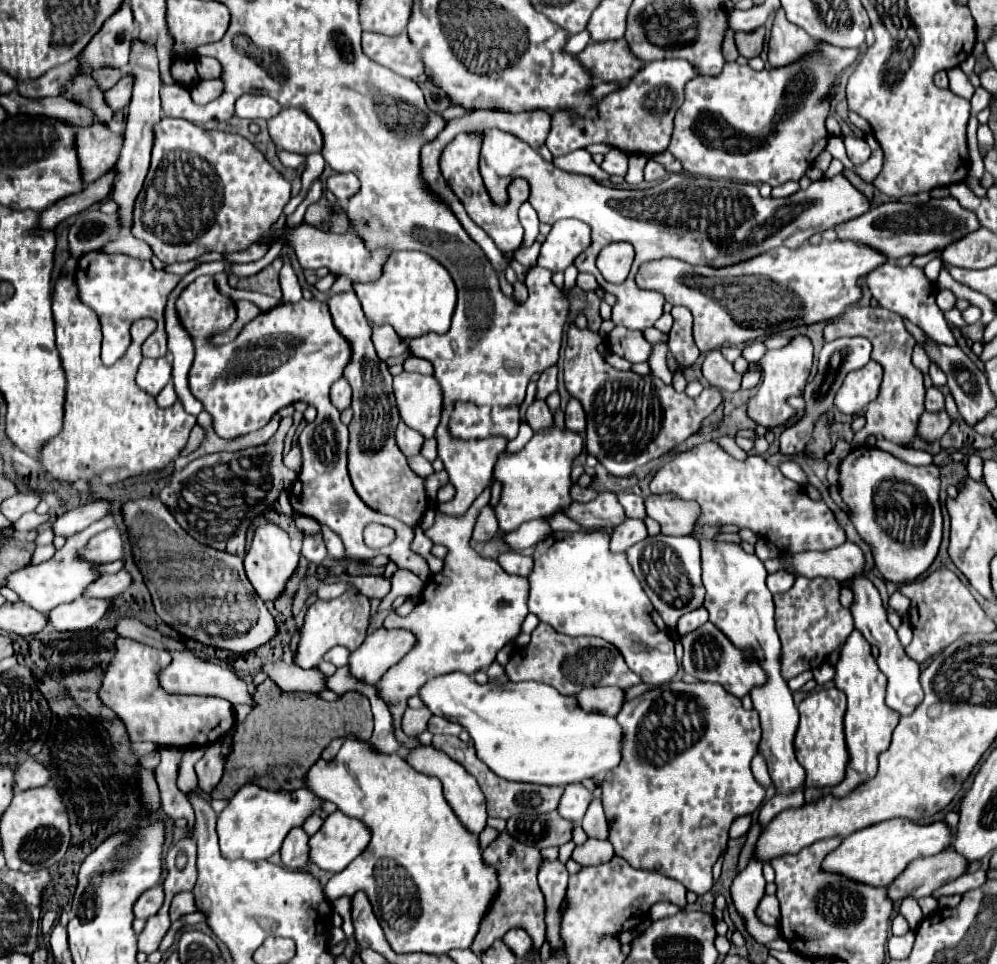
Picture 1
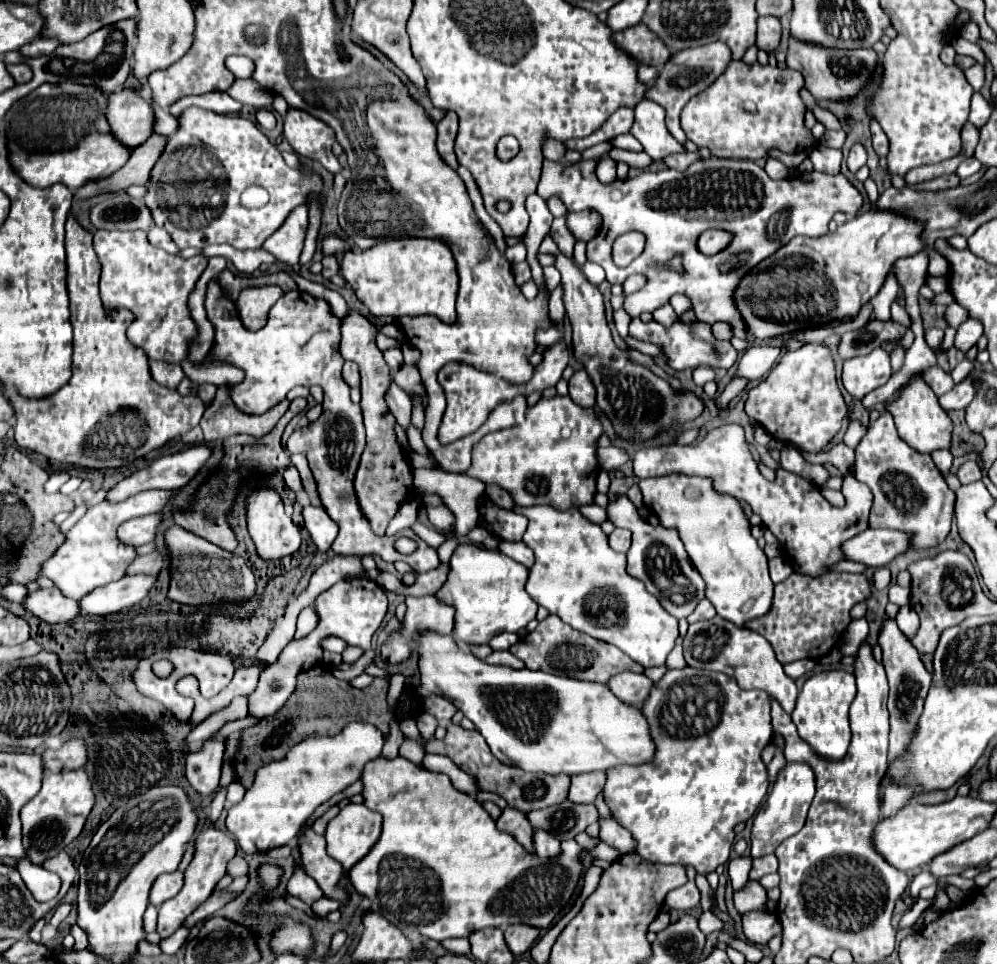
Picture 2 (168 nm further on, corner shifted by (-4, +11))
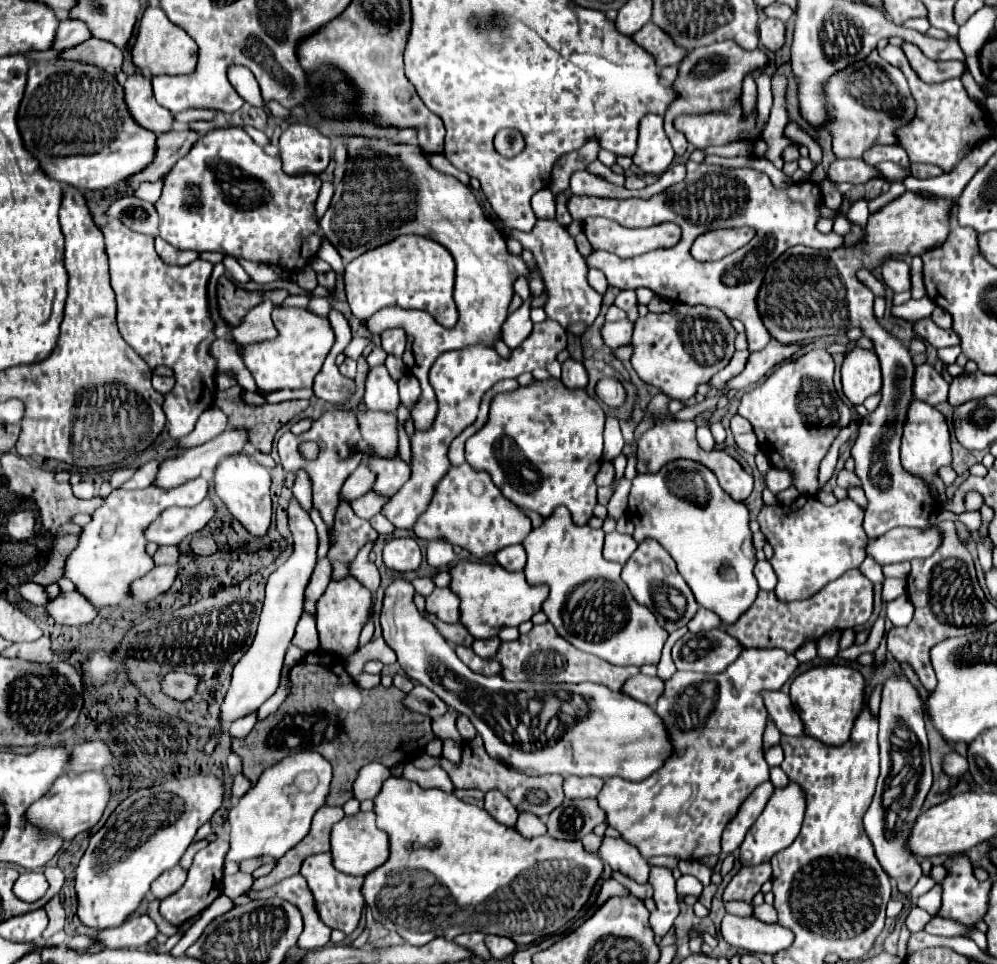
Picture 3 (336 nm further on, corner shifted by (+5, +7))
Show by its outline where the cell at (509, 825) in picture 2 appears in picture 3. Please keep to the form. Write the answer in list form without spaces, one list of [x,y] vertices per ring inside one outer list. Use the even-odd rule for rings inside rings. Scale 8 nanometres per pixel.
[[[491,790],[485,794],[485,810],[499,822],[509,828],[515,828],[517,824],[517,810],[511,806],[511,802],[497,790]]]

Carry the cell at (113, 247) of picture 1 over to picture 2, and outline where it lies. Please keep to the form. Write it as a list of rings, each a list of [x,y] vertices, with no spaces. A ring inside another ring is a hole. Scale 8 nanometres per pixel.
[[[154,226],[150,232],[148,232],[148,240],[154,244],[154,246],[158,246],[158,248],[162,248],[162,250],[166,250],[168,254],[180,254],[180,248],[174,244],[174,240],[172,240],[172,236],[166,232],[166,230],[162,230],[162,228],[158,228],[158,226]]]

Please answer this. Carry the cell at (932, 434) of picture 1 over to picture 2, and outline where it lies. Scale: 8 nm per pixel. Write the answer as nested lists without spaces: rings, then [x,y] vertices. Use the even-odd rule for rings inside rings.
[[[968,376],[960,384],[956,384],[954,390],[950,390],[948,394],[944,394],[940,398],[942,408],[946,408],[946,410],[962,410],[962,408],[966,408],[972,402],[974,394],[976,394],[974,382],[976,382],[976,378]]]

